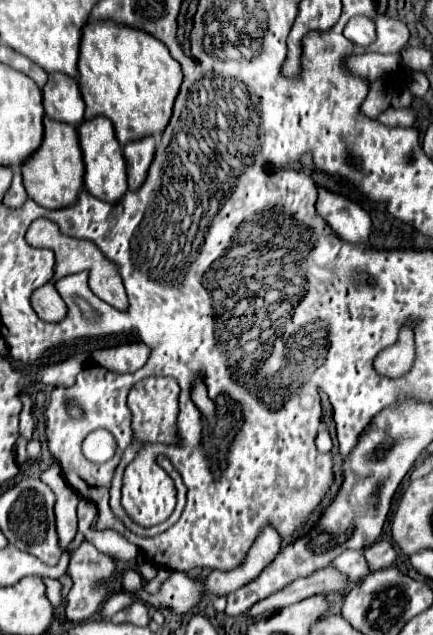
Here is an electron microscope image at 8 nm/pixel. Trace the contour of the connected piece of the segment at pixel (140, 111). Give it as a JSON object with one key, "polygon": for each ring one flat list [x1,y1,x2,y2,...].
{"polygon":[[88,21,82,29,78,57,78,85,86,101,86,119,104,115,112,121,118,141,142,139,162,133,172,115,172,105,182,83,182,71,156,37,140,29,126,29,112,21]]}

